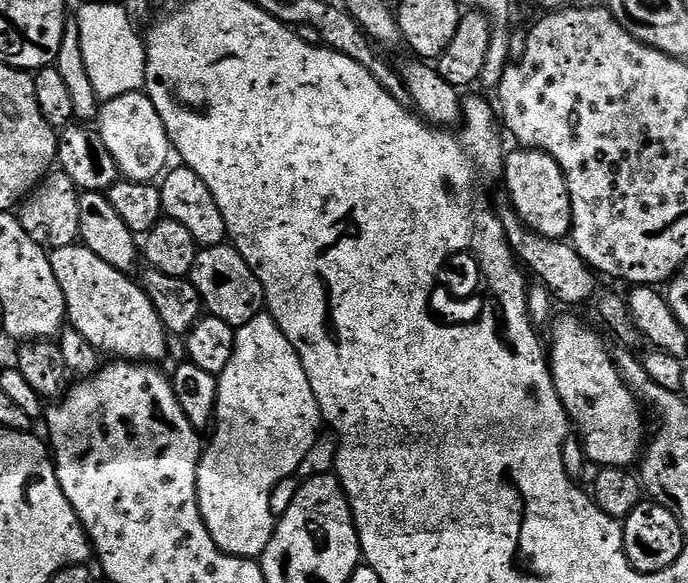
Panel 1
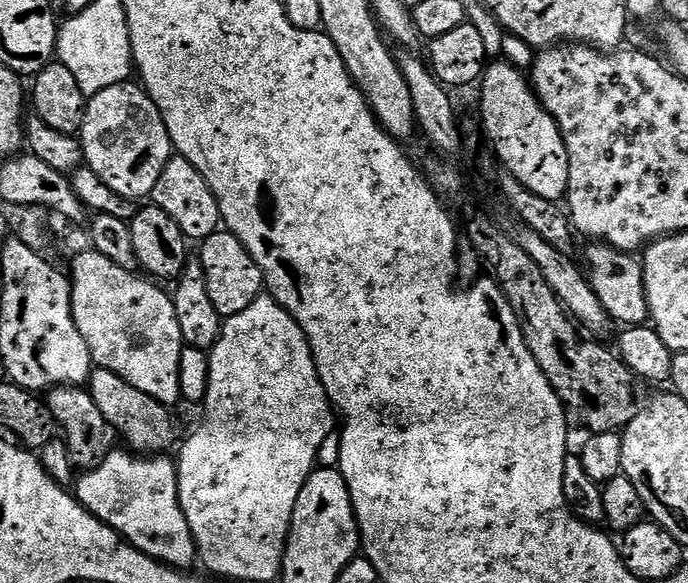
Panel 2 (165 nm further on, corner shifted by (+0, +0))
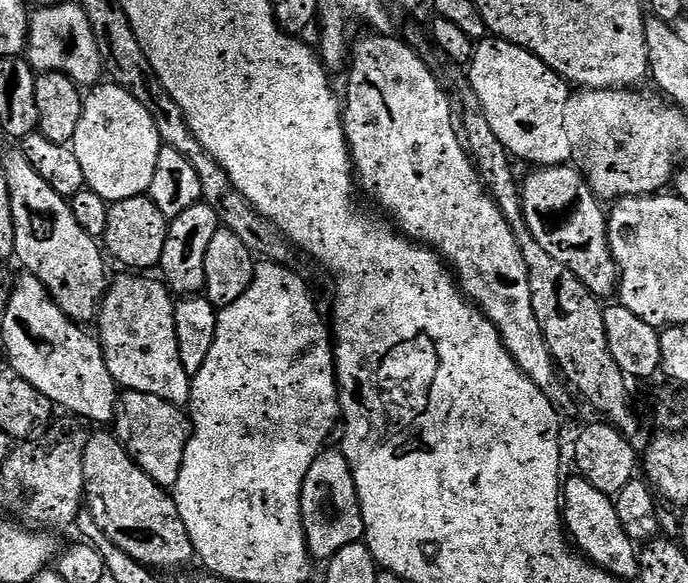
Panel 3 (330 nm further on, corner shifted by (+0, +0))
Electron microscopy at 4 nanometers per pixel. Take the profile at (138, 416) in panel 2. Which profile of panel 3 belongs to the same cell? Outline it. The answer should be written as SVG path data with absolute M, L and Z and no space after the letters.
M125 391L118 400L122 409L122 420L128 423L126 447L136 460L136 464L158 486L171 489L178 482L178 474L182 470L182 458L186 454L190 421L183 407L166 402L162 398L154 398L154 394Z

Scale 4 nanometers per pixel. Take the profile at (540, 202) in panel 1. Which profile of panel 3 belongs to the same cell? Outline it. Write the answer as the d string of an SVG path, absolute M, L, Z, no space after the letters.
M485 38L475 45L466 71L466 80L472 85L474 93L478 94L491 130L510 157L532 164L528 166L541 168L564 166L571 161L568 159L574 156L574 136L570 131L570 88L553 68L546 66L546 62L542 62L522 46L511 44L509 40Z

